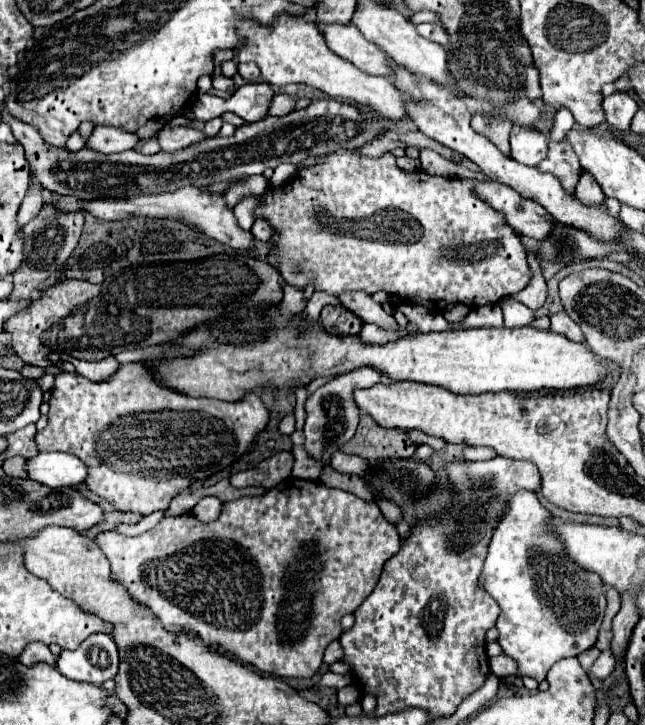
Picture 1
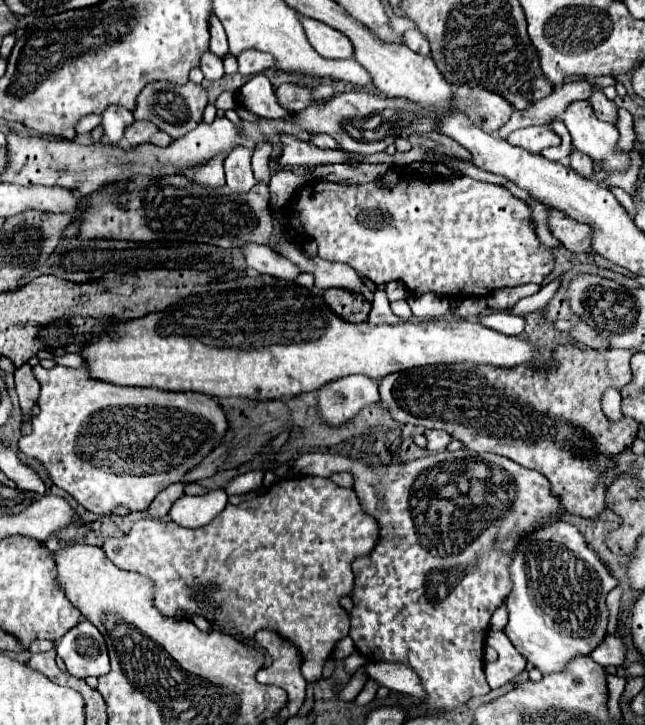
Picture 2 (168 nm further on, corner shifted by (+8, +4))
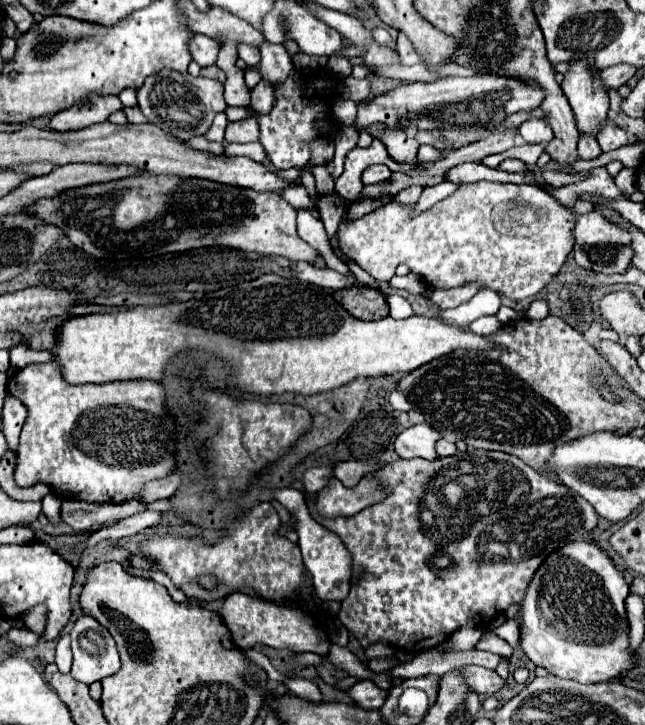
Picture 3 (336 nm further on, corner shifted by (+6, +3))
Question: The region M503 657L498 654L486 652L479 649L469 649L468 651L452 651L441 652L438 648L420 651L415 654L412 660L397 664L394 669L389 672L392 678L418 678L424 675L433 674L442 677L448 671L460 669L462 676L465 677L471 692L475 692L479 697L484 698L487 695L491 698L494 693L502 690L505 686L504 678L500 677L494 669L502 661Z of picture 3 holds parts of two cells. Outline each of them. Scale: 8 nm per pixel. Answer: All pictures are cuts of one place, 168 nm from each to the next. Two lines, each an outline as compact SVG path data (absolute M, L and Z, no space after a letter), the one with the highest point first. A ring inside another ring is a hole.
M438 648L420 651L412 660L397 664L389 672L392 678L418 678L433 674L442 677L448 671L461 669L462 666L477 665L491 670L502 661L498 654L479 649L468 651L441 652Z
M477 665L462 666L460 672L465 677L471 692L477 693L481 698L484 698L484 695L491 698L505 686L504 678L488 668Z

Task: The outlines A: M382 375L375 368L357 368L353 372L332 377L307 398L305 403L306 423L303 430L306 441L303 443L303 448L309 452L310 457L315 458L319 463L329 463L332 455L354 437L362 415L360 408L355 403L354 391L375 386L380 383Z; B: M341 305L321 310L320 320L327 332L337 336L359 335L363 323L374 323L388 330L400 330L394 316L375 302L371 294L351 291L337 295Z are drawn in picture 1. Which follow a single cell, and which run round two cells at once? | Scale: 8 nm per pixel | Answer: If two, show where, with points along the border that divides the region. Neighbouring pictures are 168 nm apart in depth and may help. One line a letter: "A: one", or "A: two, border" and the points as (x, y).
A: one
B: two, border (340, 305), (347, 307), (363, 322)

